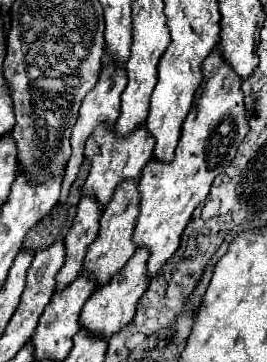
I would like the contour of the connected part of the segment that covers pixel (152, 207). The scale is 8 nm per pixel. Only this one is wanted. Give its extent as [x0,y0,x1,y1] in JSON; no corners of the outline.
[133,45,249,277]

